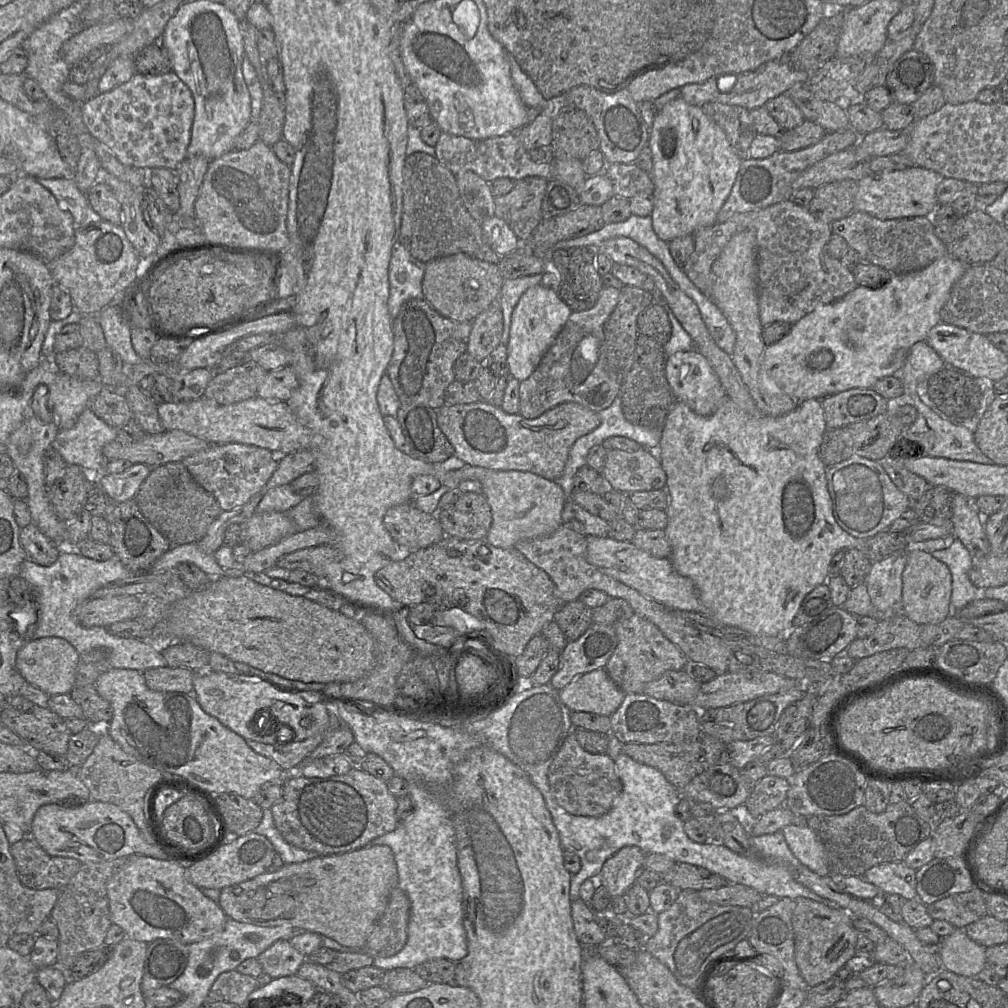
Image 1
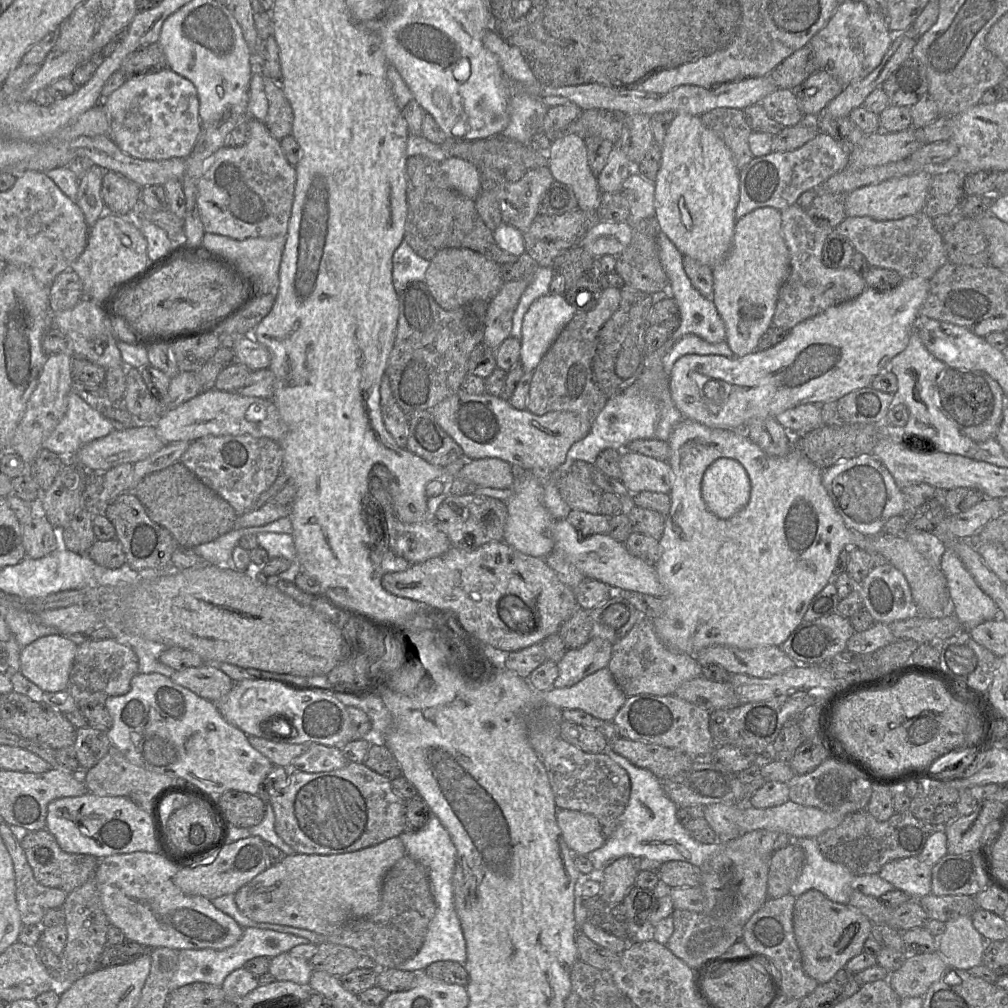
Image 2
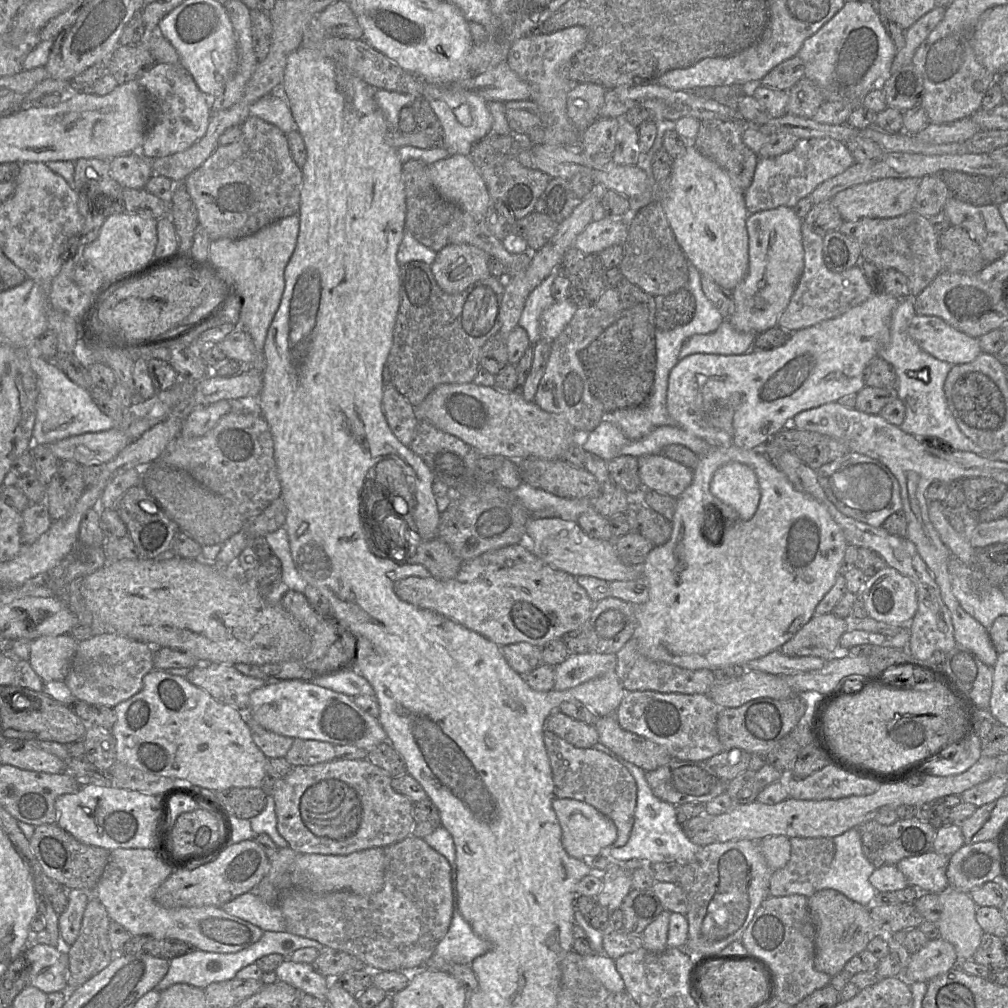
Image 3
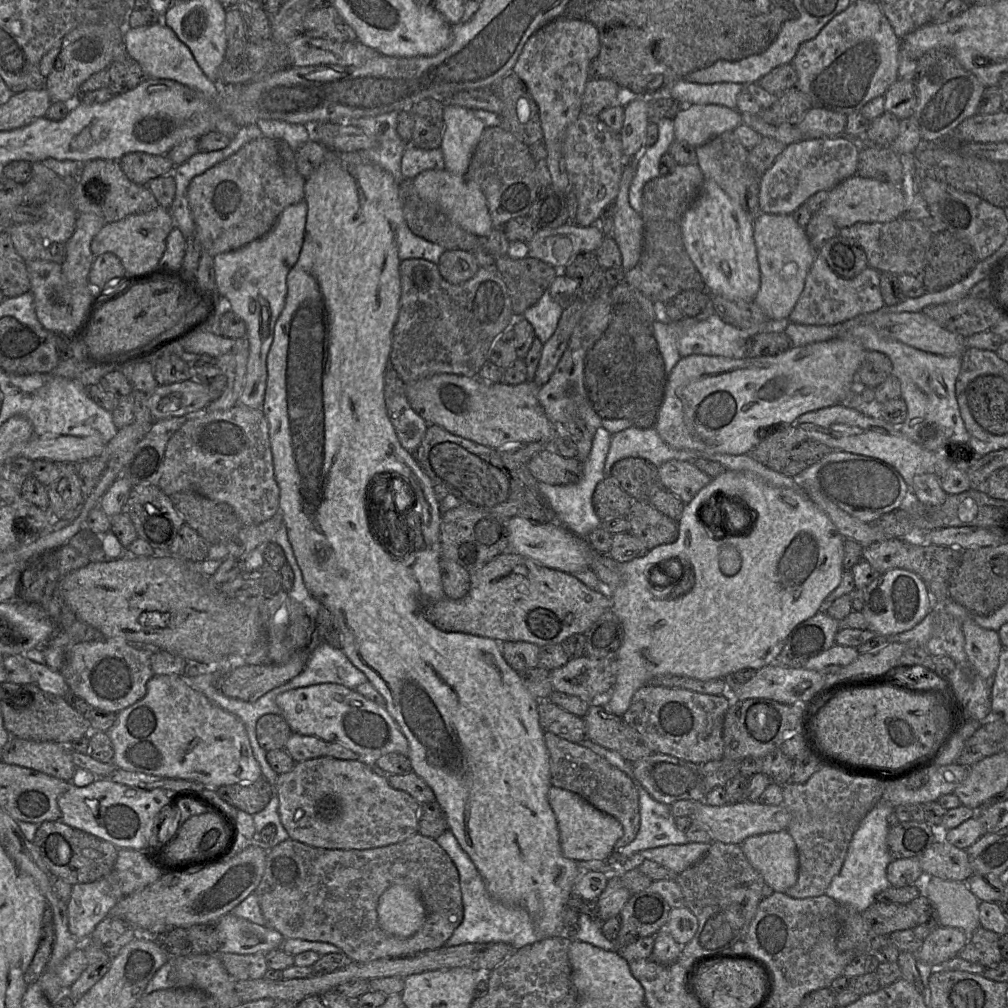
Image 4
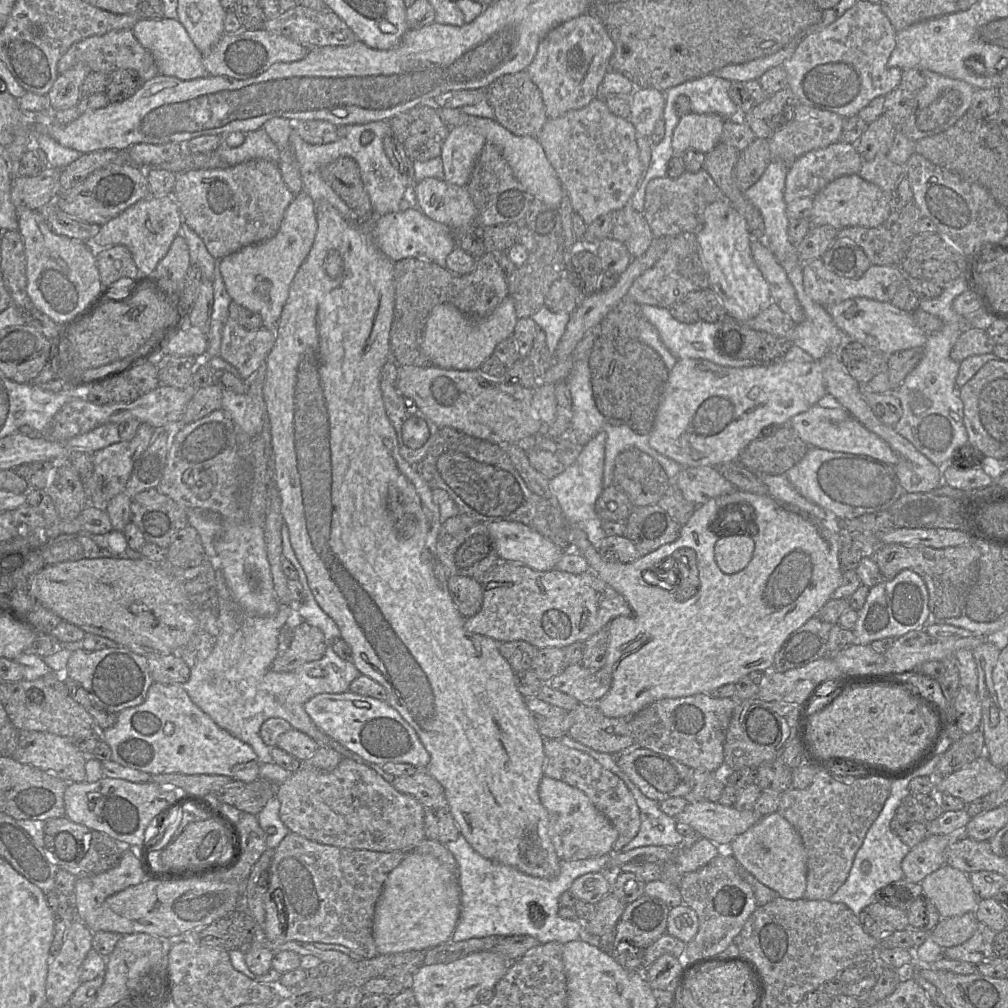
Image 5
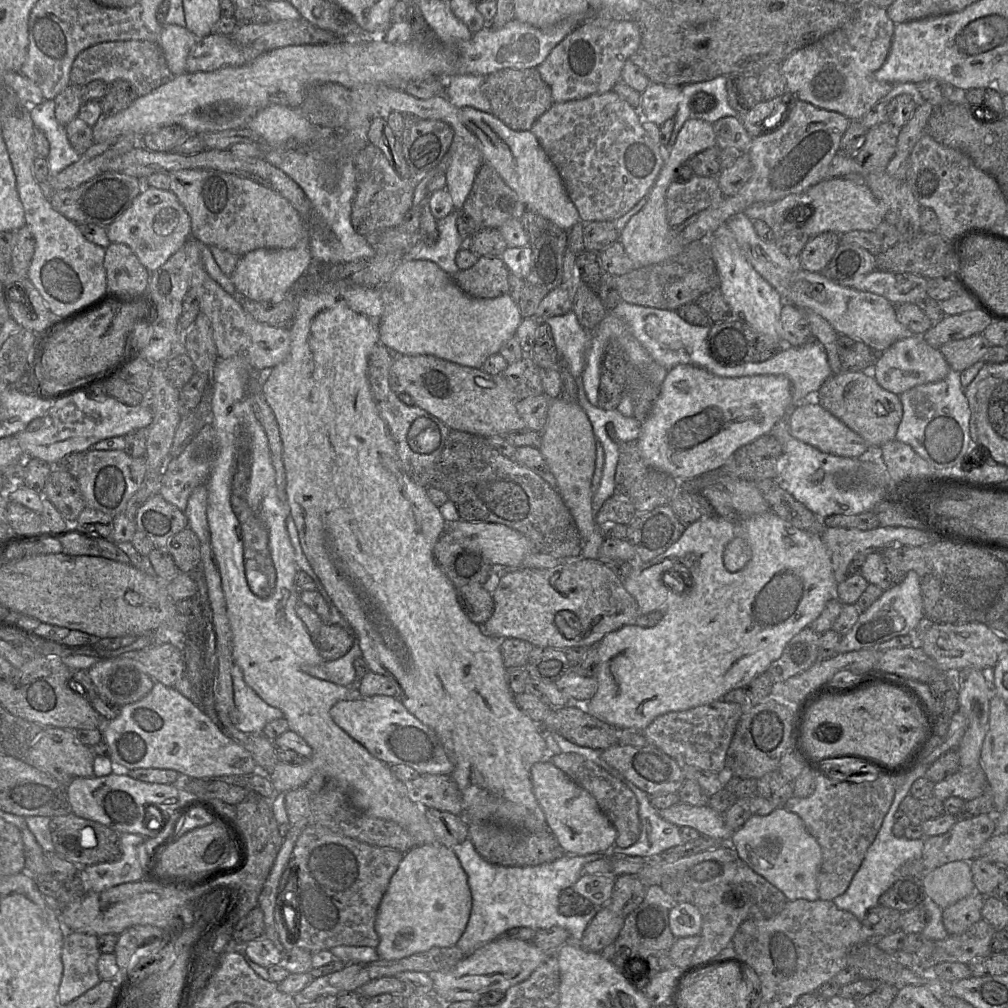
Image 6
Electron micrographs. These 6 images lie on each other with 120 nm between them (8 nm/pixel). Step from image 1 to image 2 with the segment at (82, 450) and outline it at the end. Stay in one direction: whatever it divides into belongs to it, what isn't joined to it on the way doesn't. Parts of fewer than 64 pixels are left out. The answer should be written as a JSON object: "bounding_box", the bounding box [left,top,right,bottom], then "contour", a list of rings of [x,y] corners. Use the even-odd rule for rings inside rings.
{"bounding_box":[43,392,114,459],"contour":[[[75,392],[68,395],[68,408],[60,423],[44,441],[43,448],[64,459],[73,459],[85,444],[114,431],[109,420]]]}

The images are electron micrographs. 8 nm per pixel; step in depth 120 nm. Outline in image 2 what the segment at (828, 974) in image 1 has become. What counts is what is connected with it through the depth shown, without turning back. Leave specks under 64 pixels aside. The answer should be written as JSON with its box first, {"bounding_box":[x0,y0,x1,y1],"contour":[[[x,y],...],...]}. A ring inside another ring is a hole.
{"bounding_box":[793,889,872,984],"contour":[[[811,889],[798,896],[793,909],[793,928],[804,972],[819,984],[829,982],[852,958],[863,952],[872,926],[860,911],[831,901],[818,890]]]}

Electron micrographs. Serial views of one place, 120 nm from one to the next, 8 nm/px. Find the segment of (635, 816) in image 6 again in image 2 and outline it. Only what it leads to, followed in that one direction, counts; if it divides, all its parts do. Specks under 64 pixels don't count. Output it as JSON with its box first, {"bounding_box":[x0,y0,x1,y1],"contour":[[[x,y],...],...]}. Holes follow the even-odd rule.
{"bounding_box":[542,738,631,838],"contour":[[[558,738],[542,758],[558,809],[579,811],[594,816],[606,838],[617,828],[631,791],[628,773],[605,753],[591,754]]]}

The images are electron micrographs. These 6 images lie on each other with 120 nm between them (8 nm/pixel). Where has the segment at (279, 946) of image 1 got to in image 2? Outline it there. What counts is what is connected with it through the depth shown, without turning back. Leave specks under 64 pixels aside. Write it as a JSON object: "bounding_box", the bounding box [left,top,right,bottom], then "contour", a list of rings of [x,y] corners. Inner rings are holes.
{"bounding_box":[268,952,313,987],"contour":[[[284,952],[270,959],[268,973],[278,981],[291,981],[308,987],[313,972],[308,961]]]}

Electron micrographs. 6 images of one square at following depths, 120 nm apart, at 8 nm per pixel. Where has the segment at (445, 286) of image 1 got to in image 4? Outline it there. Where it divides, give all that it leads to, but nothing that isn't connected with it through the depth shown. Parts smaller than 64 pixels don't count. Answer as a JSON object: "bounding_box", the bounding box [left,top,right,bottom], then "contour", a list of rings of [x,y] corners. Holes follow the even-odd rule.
{"bounding_box":[437,249,479,284],"contour":[[[453,249],[441,254],[437,264],[442,277],[451,284],[461,284],[472,278],[479,264],[471,251]]]}

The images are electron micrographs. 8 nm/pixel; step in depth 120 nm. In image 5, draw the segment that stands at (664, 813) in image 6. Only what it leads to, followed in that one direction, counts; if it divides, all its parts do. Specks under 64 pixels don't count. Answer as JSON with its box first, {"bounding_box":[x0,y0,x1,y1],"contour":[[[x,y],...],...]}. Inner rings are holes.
{"bounding_box":[674,800,762,849],"contour":[[[704,800],[690,801],[674,818],[677,823],[690,825],[703,838],[726,849],[737,836],[747,831],[762,817],[754,809],[740,811],[733,806]]]}

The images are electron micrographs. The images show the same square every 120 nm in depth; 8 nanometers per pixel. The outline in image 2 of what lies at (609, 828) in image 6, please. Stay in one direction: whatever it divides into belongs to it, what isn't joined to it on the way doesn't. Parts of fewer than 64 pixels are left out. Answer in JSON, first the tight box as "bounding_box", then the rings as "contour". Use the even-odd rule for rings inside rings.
{"bounding_box":[557,809,606,856],"contour":[[[558,809],[557,823],[574,855],[586,856],[600,848],[606,840],[599,821],[590,814]]]}

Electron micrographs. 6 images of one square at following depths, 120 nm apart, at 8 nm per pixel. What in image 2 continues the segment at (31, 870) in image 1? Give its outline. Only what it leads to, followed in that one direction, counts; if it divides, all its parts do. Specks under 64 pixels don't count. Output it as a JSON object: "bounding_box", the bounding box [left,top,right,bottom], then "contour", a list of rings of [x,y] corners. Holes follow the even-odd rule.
{"bounding_box":[20,828,99,893],"contour":[[[45,828],[29,832],[20,842],[36,881],[46,887],[70,893],[93,878],[99,864],[96,857],[88,854],[72,854],[63,851],[56,838]]]}

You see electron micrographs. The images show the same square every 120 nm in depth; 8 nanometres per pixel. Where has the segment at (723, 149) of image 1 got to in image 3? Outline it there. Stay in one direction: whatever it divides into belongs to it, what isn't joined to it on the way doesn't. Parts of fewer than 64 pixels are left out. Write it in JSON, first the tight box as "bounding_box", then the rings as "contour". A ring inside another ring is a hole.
{"bounding_box":[661,141,749,291],"contour":[[[686,141],[684,151],[671,165],[670,186],[661,201],[671,229],[677,242],[701,274],[711,277],[725,290],[732,291],[747,275],[749,268],[749,237],[746,220],[749,212],[746,208],[743,192],[738,188],[724,169],[716,162],[700,153],[693,141]]]}

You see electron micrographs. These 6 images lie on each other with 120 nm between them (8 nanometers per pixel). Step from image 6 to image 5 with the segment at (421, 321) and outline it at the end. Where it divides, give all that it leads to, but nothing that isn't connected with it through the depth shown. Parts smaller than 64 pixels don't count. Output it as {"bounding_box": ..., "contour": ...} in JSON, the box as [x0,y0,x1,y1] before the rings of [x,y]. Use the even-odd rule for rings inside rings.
{"bounding_box":[421,297,518,370],"contour":[[[507,297],[485,318],[476,318],[461,312],[450,303],[435,306],[424,325],[421,351],[430,364],[443,369],[478,370],[493,355],[498,343],[513,335],[518,317],[513,299]]]}

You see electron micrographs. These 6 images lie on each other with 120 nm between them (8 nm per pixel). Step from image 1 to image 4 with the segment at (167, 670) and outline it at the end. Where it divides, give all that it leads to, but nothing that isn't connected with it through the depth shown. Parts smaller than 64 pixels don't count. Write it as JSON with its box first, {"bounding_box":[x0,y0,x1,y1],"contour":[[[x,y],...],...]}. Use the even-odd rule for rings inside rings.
{"bounding_box":[218,649,310,701],"contour":[[[300,649],[284,664],[239,666],[218,679],[218,688],[227,697],[256,701],[299,675],[309,656],[310,649]]]}

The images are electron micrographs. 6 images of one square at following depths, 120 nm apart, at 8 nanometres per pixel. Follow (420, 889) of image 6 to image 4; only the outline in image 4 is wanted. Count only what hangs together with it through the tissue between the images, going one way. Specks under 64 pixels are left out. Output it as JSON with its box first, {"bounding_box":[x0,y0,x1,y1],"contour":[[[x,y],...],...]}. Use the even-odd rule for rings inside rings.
{"bounding_box":[378,884,426,938],"contour":[[[393,884],[380,896],[378,922],[387,933],[401,938],[414,935],[426,920],[426,910],[417,893],[407,885]]]}

